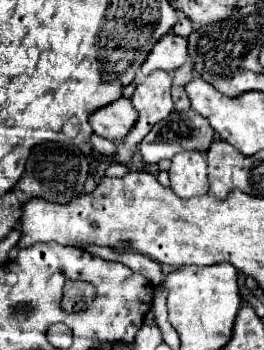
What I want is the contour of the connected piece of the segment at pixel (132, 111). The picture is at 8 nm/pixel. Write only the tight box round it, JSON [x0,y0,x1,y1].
[91,97,137,141]

